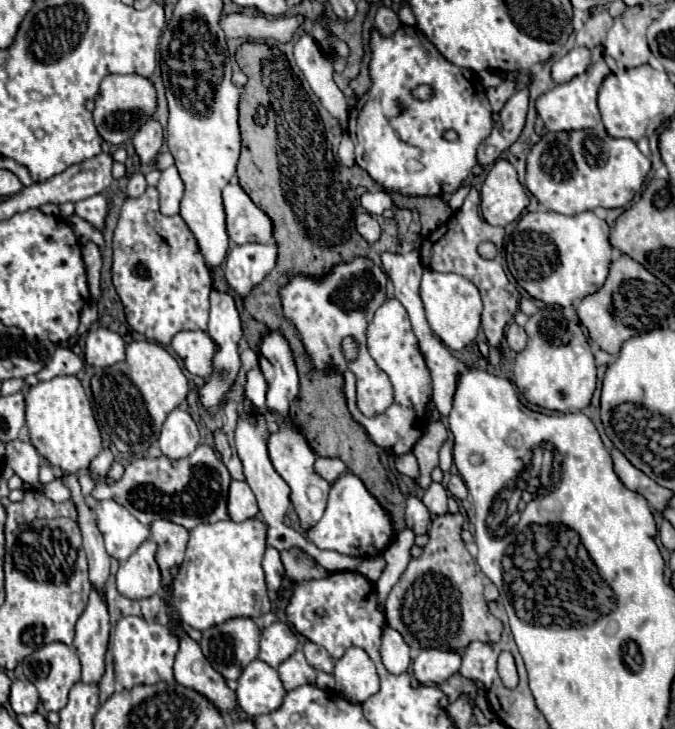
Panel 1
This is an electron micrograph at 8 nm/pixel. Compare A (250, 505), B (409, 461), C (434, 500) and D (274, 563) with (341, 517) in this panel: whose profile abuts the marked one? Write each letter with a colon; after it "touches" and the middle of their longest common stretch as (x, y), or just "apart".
A: apart
B: apart
C: apart
D: apart

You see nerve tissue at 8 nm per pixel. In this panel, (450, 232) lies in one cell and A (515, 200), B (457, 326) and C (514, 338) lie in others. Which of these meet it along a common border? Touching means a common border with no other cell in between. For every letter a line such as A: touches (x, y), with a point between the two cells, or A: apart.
A: touches (480, 209)
B: touches (465, 278)
C: touches (506, 326)

